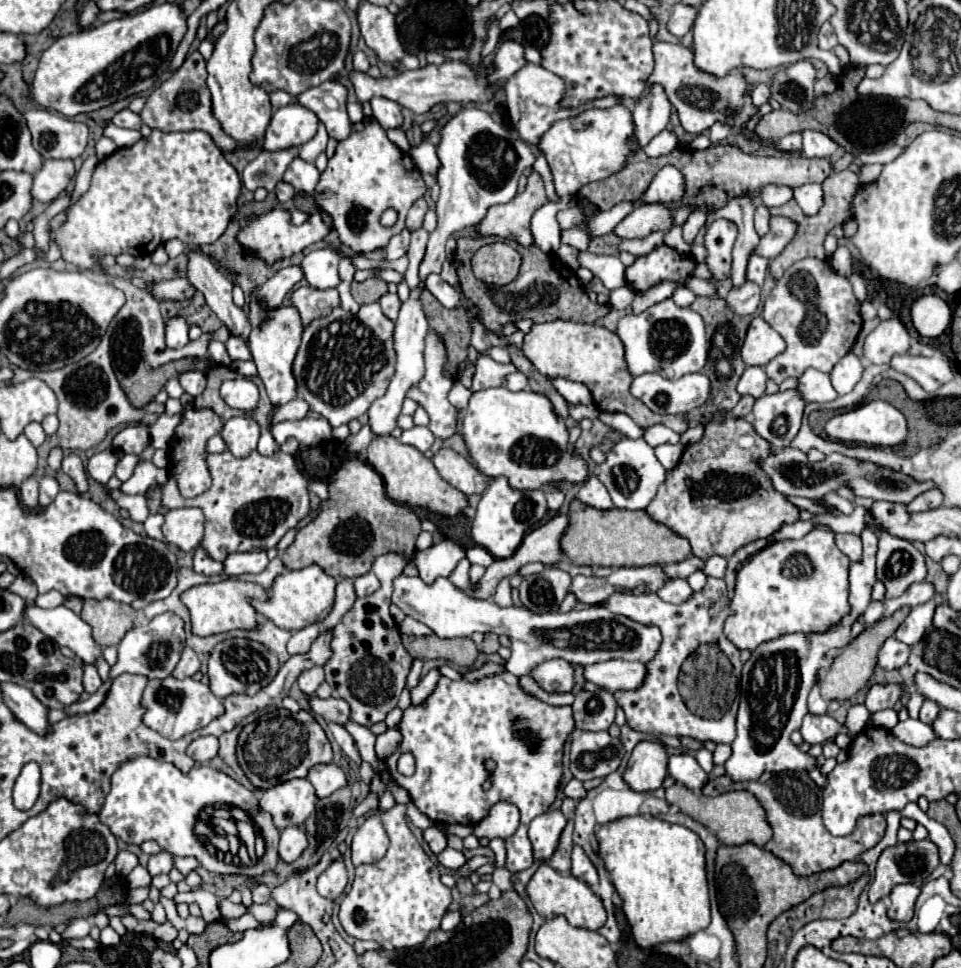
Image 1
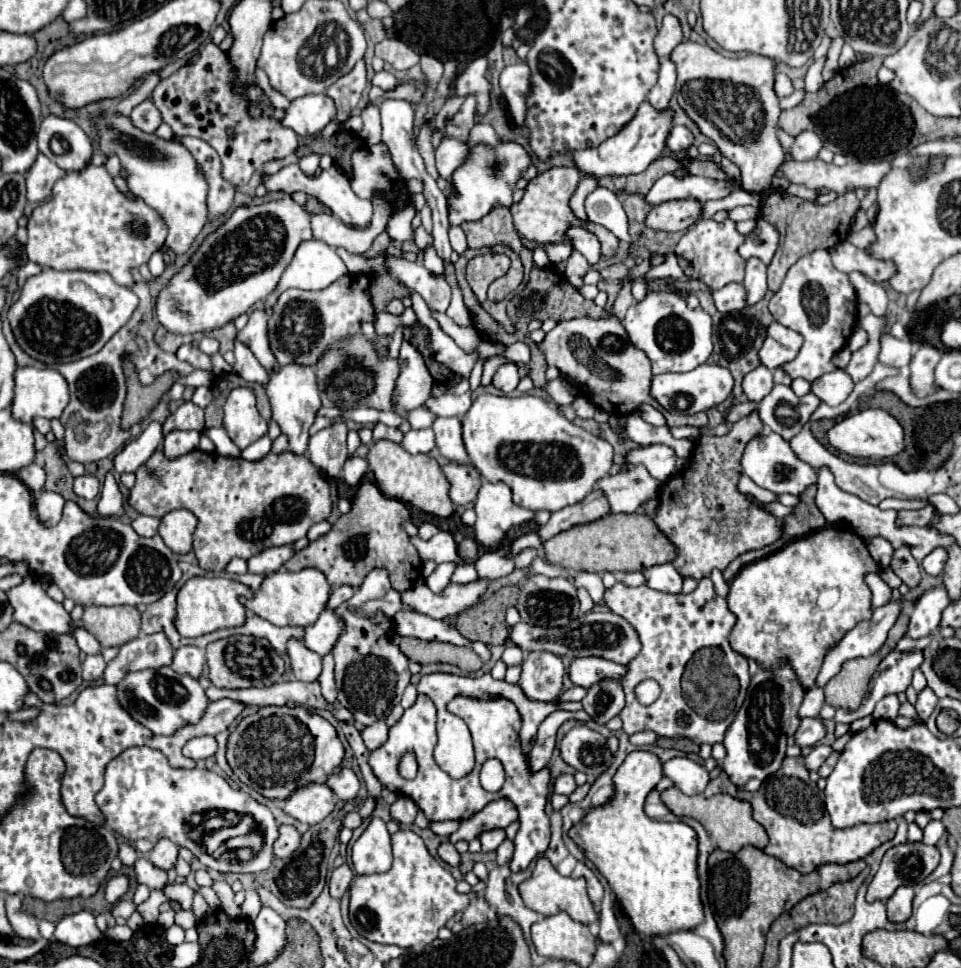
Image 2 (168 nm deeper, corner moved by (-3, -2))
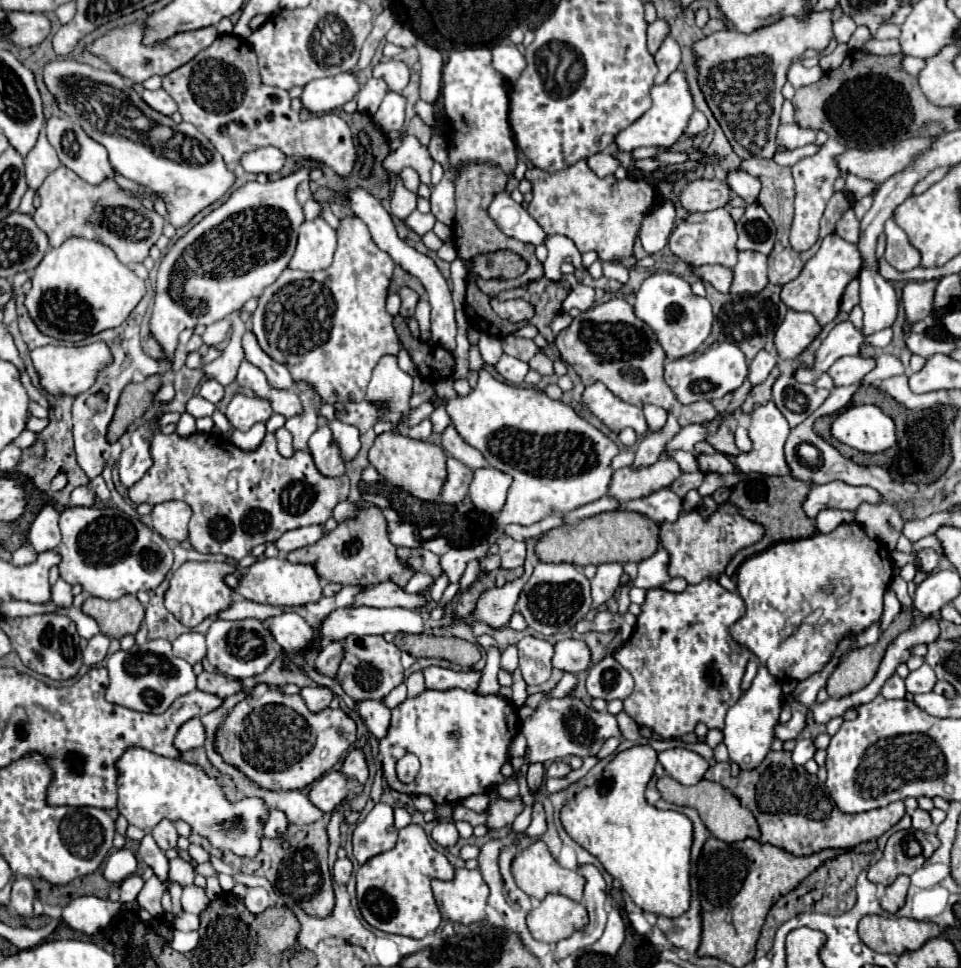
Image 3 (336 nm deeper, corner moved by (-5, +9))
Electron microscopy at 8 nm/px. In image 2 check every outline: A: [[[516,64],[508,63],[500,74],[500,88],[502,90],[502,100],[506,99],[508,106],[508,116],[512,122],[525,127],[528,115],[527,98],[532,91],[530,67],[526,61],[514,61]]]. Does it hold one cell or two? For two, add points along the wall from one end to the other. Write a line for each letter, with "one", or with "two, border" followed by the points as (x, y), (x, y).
A: one

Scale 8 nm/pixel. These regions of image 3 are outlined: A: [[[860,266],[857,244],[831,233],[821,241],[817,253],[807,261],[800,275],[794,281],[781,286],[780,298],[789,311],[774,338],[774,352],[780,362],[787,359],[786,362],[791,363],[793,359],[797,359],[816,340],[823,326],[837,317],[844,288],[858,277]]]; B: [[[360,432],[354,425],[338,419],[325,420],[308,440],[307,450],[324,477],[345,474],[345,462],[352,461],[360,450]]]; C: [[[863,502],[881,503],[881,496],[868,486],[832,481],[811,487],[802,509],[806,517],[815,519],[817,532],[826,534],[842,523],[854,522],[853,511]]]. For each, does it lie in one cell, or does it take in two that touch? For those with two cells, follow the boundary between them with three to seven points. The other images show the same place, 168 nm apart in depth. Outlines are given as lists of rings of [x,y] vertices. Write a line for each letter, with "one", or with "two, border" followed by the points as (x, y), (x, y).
A: two, border (789, 309), (809, 312), (822, 326)
B: two, border (323, 422), (329, 429), (333, 442), (345, 461)
C: two, border (852, 512), (845, 509), (824, 508), (815, 518)

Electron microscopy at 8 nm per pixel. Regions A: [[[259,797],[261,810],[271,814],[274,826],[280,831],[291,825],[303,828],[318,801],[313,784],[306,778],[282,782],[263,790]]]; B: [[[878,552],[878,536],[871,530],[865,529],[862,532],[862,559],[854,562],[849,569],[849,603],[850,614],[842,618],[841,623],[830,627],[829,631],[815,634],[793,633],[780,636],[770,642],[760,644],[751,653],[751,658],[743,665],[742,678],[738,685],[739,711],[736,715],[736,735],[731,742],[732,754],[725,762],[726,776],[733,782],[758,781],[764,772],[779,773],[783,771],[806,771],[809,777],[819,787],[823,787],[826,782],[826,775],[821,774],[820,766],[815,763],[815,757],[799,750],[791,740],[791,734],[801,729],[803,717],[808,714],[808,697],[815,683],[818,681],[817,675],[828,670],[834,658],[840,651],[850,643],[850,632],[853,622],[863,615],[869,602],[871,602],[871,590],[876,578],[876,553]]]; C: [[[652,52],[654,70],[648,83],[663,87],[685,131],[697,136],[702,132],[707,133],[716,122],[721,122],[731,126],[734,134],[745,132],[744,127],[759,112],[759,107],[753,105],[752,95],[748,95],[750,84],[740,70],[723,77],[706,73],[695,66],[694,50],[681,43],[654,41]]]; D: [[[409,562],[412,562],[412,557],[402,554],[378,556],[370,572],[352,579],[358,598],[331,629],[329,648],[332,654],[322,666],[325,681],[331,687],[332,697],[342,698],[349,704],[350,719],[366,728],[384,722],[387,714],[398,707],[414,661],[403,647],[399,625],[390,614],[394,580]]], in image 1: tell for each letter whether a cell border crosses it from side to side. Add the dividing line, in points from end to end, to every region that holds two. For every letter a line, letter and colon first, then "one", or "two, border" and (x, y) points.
A: one
B: one
C: one
D: two, border (372, 571), (379, 582), (378, 588), (368, 595), (358, 597)

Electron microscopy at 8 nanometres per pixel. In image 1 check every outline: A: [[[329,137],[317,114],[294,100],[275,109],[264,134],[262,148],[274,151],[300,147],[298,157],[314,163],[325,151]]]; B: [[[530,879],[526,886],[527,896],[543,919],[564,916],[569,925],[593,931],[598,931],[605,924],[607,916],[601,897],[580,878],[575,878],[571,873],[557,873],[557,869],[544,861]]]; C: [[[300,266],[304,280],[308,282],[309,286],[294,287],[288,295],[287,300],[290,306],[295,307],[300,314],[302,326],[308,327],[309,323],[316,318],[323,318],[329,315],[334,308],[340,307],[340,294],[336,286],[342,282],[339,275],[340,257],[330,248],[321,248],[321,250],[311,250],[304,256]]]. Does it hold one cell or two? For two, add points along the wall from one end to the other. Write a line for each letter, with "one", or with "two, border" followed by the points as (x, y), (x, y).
A: two, border (320, 123), (313, 135), (300, 147)
B: one
C: two, border (308, 286), (319, 289), (335, 287)

